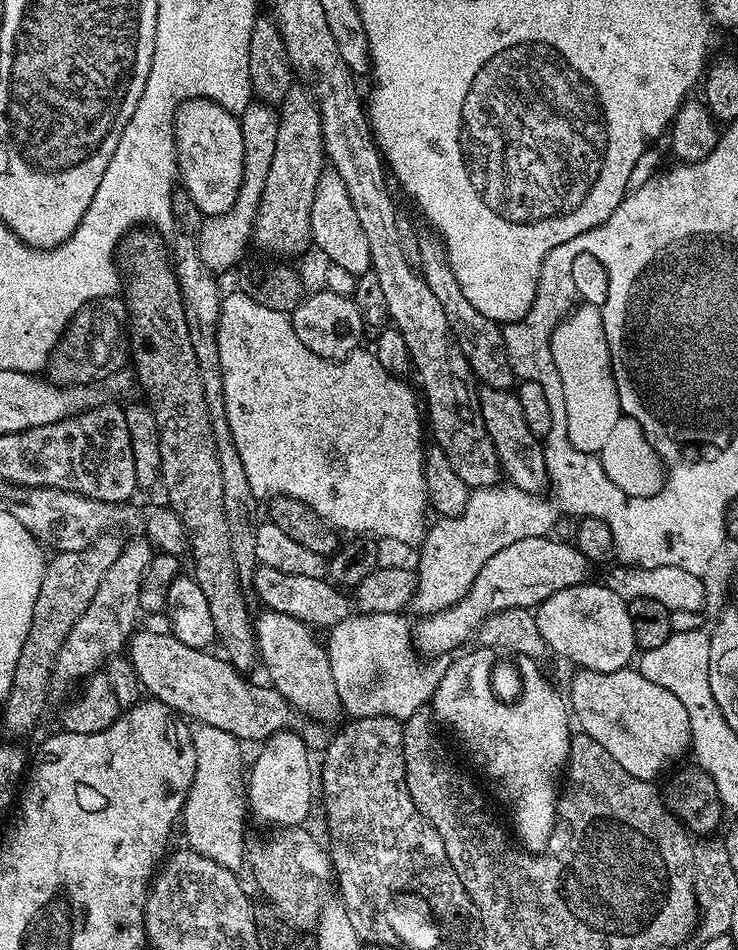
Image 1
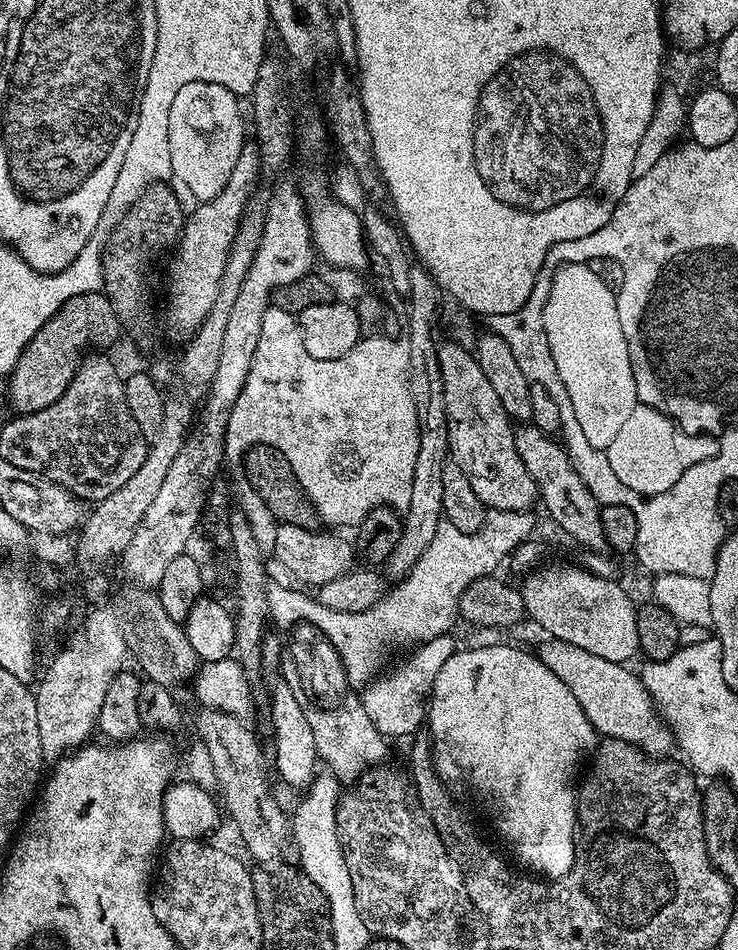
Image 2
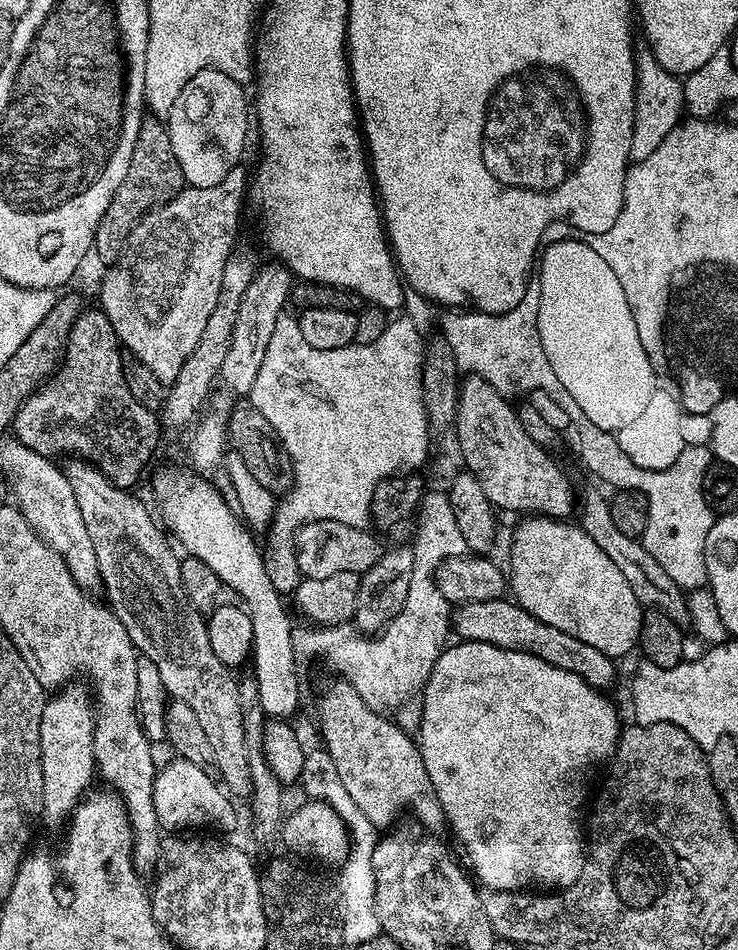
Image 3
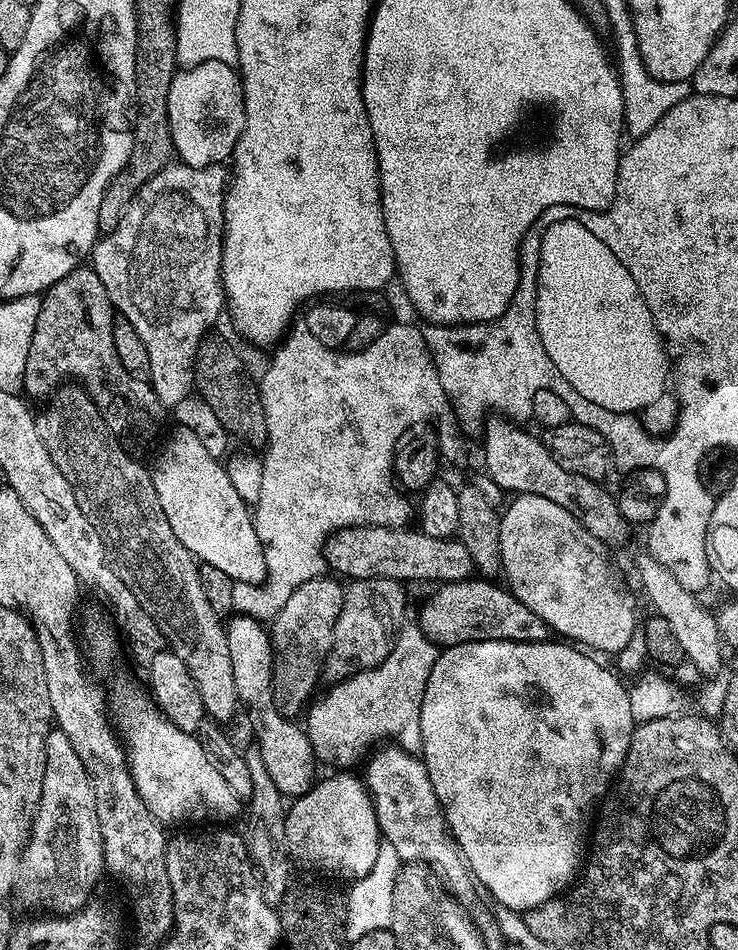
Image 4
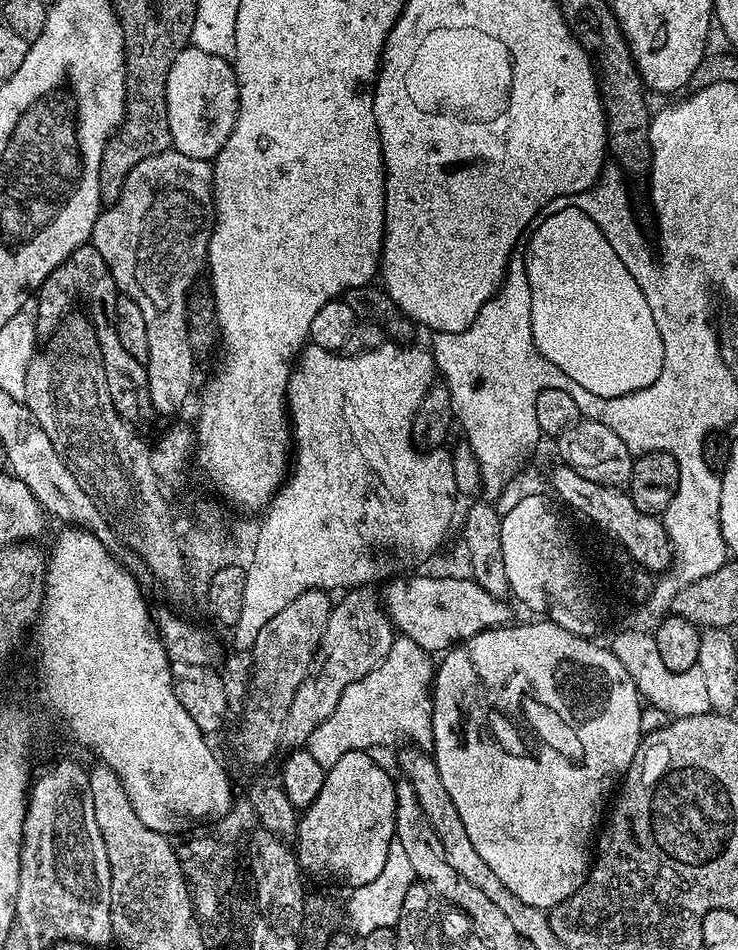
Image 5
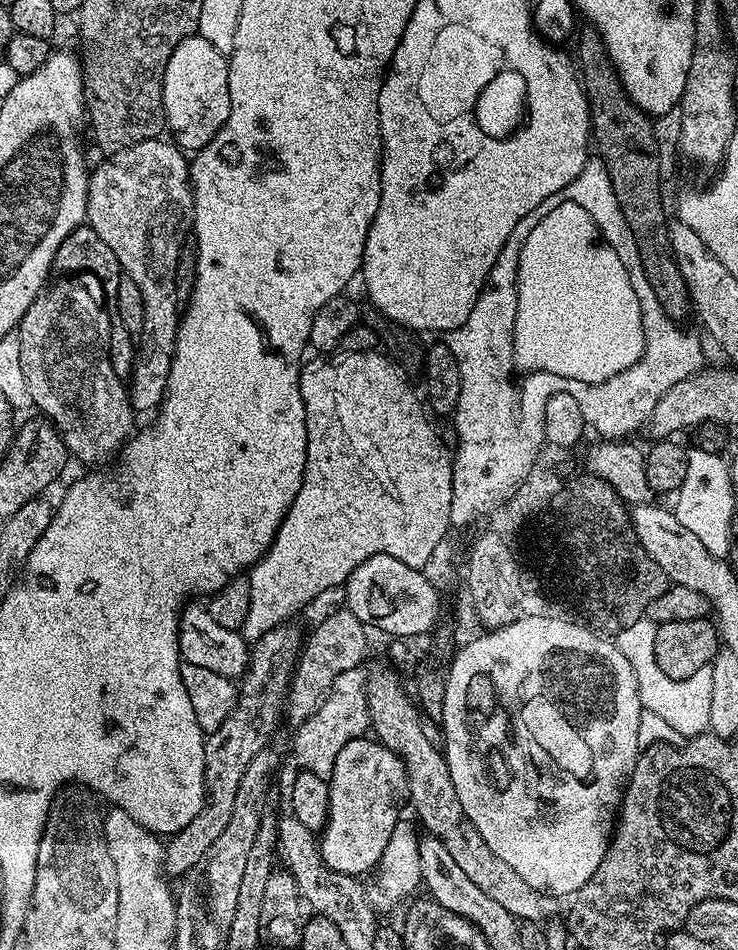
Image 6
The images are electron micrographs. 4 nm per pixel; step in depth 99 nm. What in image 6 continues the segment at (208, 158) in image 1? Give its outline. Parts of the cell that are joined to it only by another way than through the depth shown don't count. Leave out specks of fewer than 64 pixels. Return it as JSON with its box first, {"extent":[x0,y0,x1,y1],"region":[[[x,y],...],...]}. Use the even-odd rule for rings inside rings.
{"extent":[164,35,230,150],"region":[[[200,35],[187,36],[170,54],[170,62],[166,62],[164,75],[164,119],[169,133],[177,136],[179,147],[184,150],[199,150],[209,144],[222,130],[222,126],[230,118],[230,82],[228,81],[228,56],[219,52]]]}

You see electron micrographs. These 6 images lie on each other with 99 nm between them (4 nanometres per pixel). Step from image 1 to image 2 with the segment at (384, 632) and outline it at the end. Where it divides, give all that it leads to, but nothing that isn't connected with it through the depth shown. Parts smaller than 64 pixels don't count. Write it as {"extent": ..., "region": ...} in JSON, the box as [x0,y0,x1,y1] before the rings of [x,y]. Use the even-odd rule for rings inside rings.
{"extent":[361,633,458,737],"region":[[[451,633],[439,635],[438,638],[425,640],[408,660],[408,667],[404,671],[396,673],[390,678],[382,678],[378,682],[378,688],[370,688],[361,693],[361,700],[366,714],[374,722],[385,737],[408,736],[414,733],[418,726],[423,725],[426,716],[426,699],[431,693],[434,678],[442,668],[447,658],[453,656],[457,651],[458,644],[453,640]]]}

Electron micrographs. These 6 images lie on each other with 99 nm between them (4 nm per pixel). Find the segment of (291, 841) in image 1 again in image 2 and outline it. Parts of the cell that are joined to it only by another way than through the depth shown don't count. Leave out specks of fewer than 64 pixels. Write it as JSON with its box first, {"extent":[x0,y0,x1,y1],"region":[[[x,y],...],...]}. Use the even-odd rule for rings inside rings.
{"extent":[196,707,290,862],"region":[[[205,707],[196,716],[196,732],[201,743],[210,750],[210,762],[214,762],[214,776],[223,811],[236,823],[240,840],[248,847],[256,862],[276,862],[284,852],[284,843],[290,840],[290,820],[272,797],[268,776],[264,773],[264,752],[254,733],[245,721],[225,712]]]}

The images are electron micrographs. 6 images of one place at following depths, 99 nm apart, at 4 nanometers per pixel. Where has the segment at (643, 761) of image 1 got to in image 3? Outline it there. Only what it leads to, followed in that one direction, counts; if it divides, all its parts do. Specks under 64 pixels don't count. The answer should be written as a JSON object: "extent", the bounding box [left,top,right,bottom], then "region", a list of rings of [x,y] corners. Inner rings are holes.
{"extent":[452,598,615,690],"region":[[[508,598],[459,605],[452,616],[452,628],[455,633],[458,632],[457,637],[463,641],[480,641],[502,649],[532,653],[535,657],[550,662],[551,665],[578,674],[594,688],[606,690],[614,680],[615,661],[610,656],[534,618],[523,607]]]}

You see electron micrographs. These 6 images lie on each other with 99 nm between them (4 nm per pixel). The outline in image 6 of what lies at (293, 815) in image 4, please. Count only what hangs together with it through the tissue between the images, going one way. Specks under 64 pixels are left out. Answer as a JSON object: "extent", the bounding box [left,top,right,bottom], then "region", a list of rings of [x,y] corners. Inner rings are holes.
{"extent":[319,738,409,877],"region":[[[361,738],[346,742],[342,750],[338,750],[338,758],[334,762],[334,770],[328,780],[330,790],[330,810],[328,824],[319,833],[320,856],[328,868],[342,874],[363,877],[371,873],[376,863],[382,858],[382,850],[386,850],[386,842],[390,842],[390,834],[394,834],[394,826],[401,820],[400,812],[409,803],[408,779],[406,766],[402,758],[383,744],[372,738]]]}

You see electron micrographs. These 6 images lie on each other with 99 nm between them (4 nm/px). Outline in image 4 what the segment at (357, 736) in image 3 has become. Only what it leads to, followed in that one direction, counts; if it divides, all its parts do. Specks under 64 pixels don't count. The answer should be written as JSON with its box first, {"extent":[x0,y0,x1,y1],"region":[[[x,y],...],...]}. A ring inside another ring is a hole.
{"extent":[362,746,477,902],"region":[[[384,746],[376,751],[367,757],[368,769],[362,772],[362,779],[372,793],[372,805],[382,839],[398,850],[401,862],[426,865],[457,900],[468,902],[475,894],[477,885],[448,828],[444,812],[434,794],[434,786],[430,786],[430,774],[423,759],[415,752],[395,746]]]}

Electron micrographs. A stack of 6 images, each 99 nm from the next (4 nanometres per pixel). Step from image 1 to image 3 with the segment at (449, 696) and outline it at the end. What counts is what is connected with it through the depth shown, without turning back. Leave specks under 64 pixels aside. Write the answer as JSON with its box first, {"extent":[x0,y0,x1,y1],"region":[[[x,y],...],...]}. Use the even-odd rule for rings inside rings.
{"extent":[418,640,622,892],"region":[[[472,640],[454,644],[445,647],[438,662],[434,662],[434,670],[430,670],[430,678],[422,693],[418,729],[422,762],[426,762],[426,774],[430,774],[430,782],[434,782],[434,794],[438,794],[438,802],[442,802],[447,827],[452,827],[457,842],[464,847],[464,852],[472,863],[471,871],[474,876],[476,871],[475,879],[481,885],[484,883],[485,889],[493,892],[515,892],[531,889],[533,887],[531,884],[549,884],[552,887],[549,889],[552,890],[569,888],[574,882],[578,882],[586,855],[580,807],[584,804],[588,775],[591,774],[592,768],[598,767],[600,763],[603,765],[616,751],[616,743],[619,742],[622,731],[620,716],[616,713],[615,706],[604,697],[606,695],[601,689],[592,687],[578,674],[551,665],[550,662],[543,661],[532,653],[502,649],[496,645]]]}

